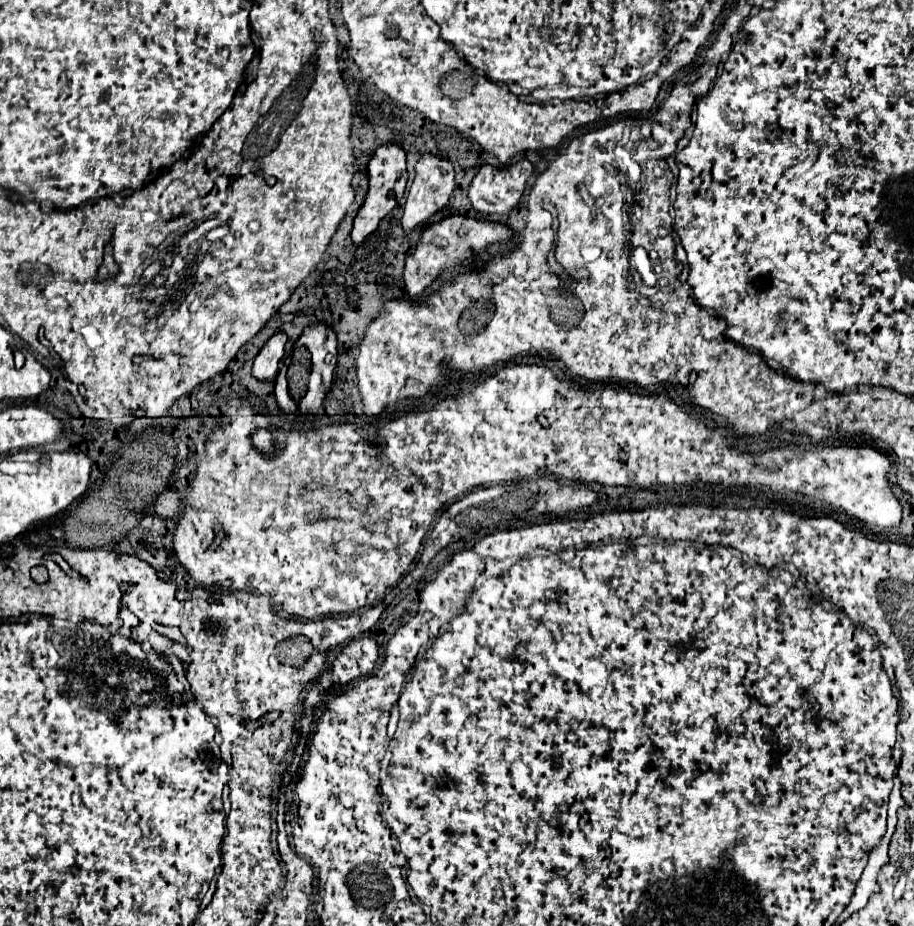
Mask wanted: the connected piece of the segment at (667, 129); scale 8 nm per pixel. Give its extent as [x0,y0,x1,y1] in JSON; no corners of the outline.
[651,84,695,157]

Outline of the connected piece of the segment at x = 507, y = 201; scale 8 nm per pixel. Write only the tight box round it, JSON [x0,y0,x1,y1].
[469,160,535,216]

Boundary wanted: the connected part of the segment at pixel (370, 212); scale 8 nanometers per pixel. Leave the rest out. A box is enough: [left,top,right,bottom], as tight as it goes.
[351,144,407,246]

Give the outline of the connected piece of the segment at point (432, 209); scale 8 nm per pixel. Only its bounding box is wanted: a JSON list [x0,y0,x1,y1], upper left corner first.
[401,154,455,234]

